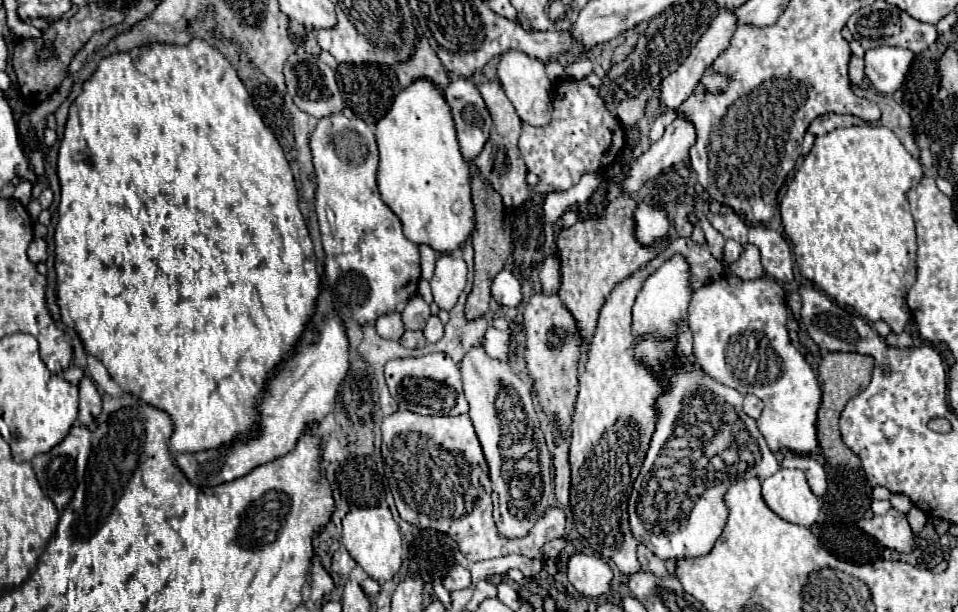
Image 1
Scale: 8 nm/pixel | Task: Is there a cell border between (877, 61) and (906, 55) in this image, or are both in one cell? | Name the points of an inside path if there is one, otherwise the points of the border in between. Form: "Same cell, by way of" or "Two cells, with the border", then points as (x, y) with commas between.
Same cell, by way of (879, 58)

